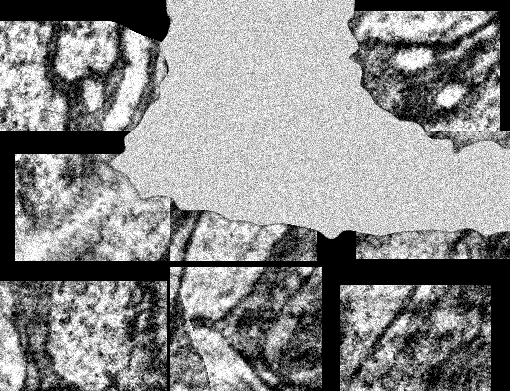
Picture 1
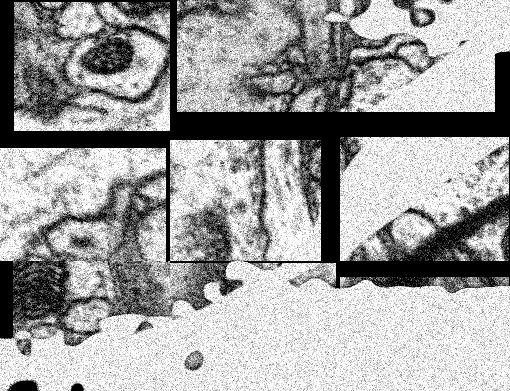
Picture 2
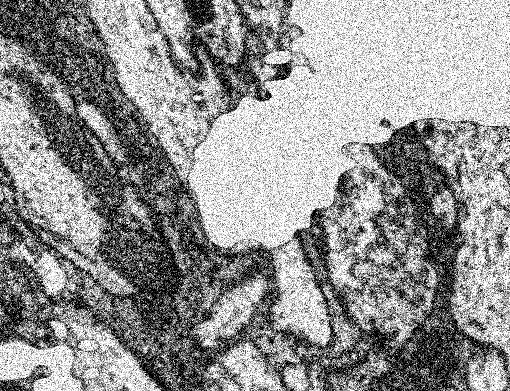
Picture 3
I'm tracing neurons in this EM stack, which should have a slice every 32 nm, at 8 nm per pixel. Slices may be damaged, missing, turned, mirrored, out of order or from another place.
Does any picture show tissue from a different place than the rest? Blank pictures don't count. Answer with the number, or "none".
2

